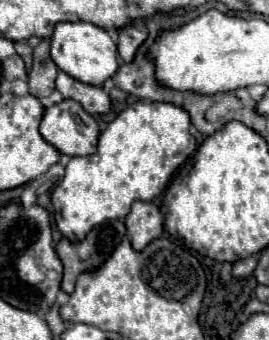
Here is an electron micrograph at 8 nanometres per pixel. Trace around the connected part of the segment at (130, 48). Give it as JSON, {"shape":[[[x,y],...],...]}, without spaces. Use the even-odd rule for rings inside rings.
{"shape":[[[123,26],[119,28],[119,42],[117,42],[117,52],[125,62],[131,62],[137,48],[141,46],[141,42],[147,38],[147,34],[143,30],[137,30],[135,26]]]}

